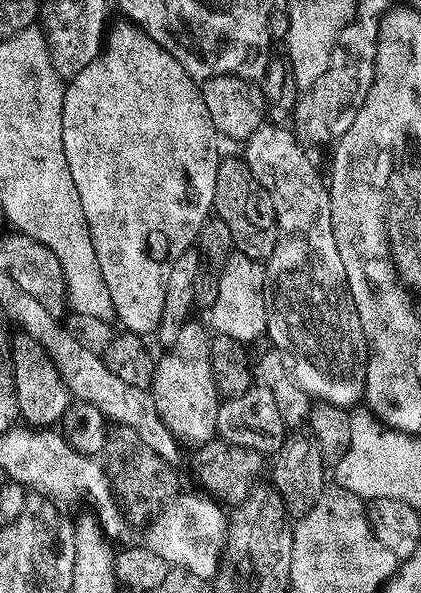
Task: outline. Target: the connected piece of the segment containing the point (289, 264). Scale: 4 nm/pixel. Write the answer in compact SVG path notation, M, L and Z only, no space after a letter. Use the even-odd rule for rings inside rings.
M273 122L263 123L244 144L246 164L260 186L268 189L278 219L278 241L270 259L264 264L266 277L262 293L266 307L266 336L274 343L271 345L286 357L294 380L310 397L324 404L335 404L350 410L355 407L353 404L357 400L359 403L363 399L366 390L366 335L360 326L348 278L344 274L344 262L340 262L340 250L336 250L327 181L323 173L322 176L318 173L309 154L298 145L299 137L288 129Z

